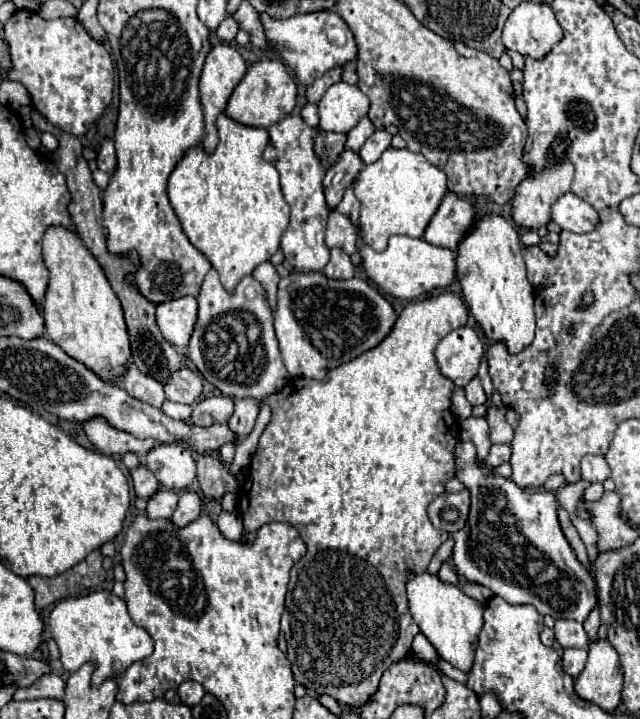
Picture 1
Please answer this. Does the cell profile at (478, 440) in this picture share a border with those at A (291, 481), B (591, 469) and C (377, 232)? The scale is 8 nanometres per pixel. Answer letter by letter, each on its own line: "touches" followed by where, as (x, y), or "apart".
A: touches (458, 431)
B: apart
C: apart

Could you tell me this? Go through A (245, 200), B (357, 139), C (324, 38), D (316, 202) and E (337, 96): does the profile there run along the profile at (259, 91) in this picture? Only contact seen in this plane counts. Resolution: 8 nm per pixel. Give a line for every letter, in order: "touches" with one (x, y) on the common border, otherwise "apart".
A: touches (242, 123)
B: apart
C: touches (288, 67)
D: touches (280, 119)
E: apart

